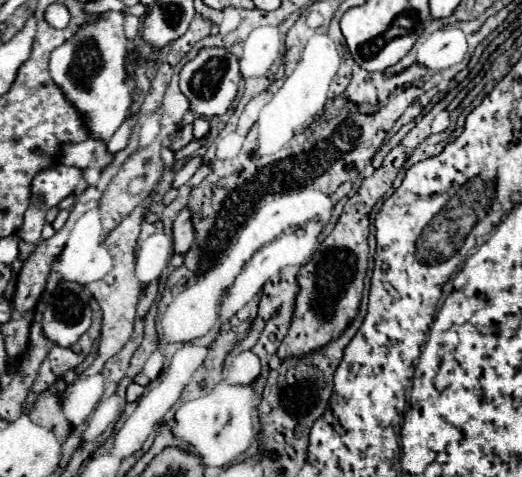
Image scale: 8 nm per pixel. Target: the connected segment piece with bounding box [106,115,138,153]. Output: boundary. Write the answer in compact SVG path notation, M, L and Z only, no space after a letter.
M136 115L134 117L128 117L118 129L116 129L116 133L112 135L112 139L106 143L106 149L108 149L108 153L118 153L120 149L124 149L126 145L128 145L128 141L130 141L130 135L132 135L132 127L136 125Z

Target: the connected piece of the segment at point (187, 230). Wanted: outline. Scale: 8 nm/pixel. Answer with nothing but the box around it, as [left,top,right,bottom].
[172,209,194,255]

